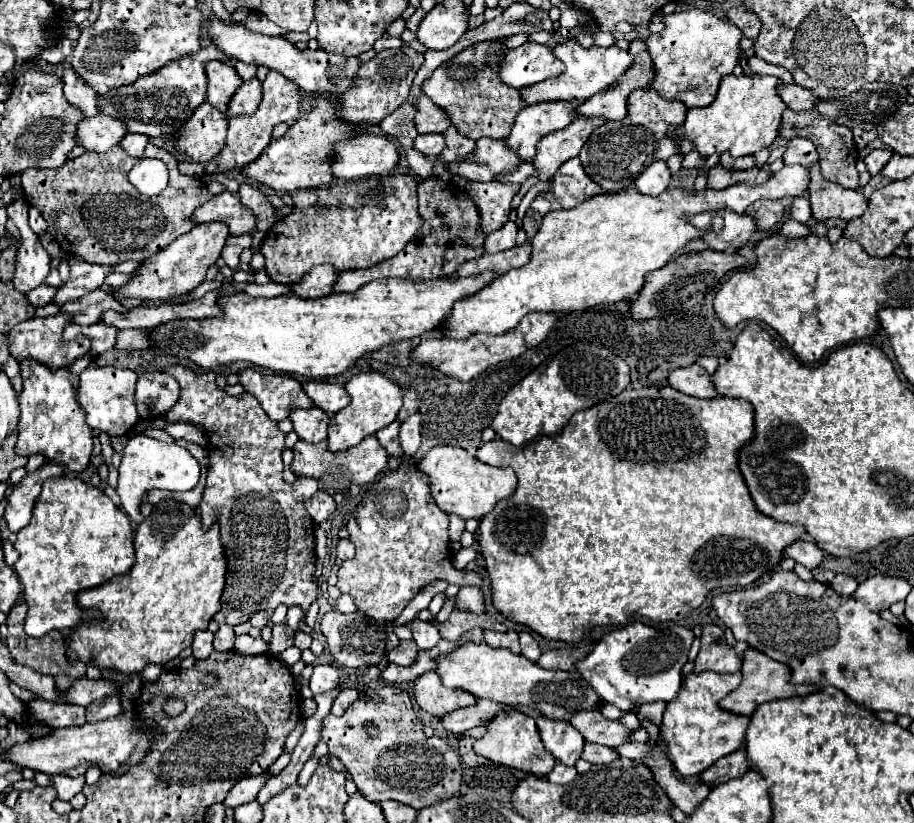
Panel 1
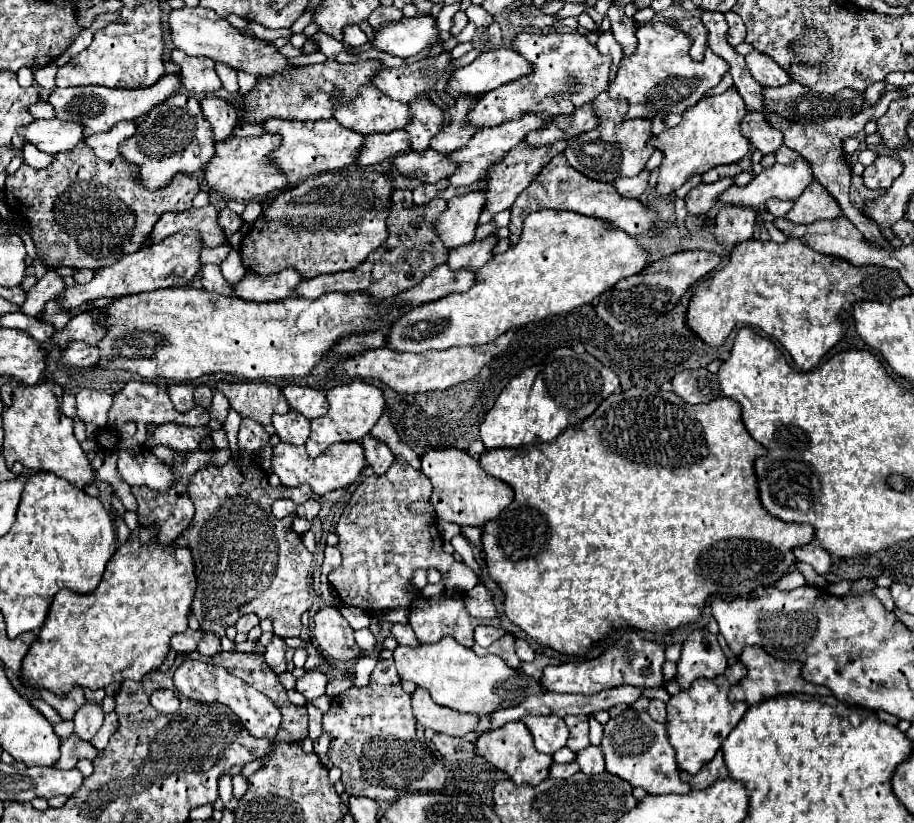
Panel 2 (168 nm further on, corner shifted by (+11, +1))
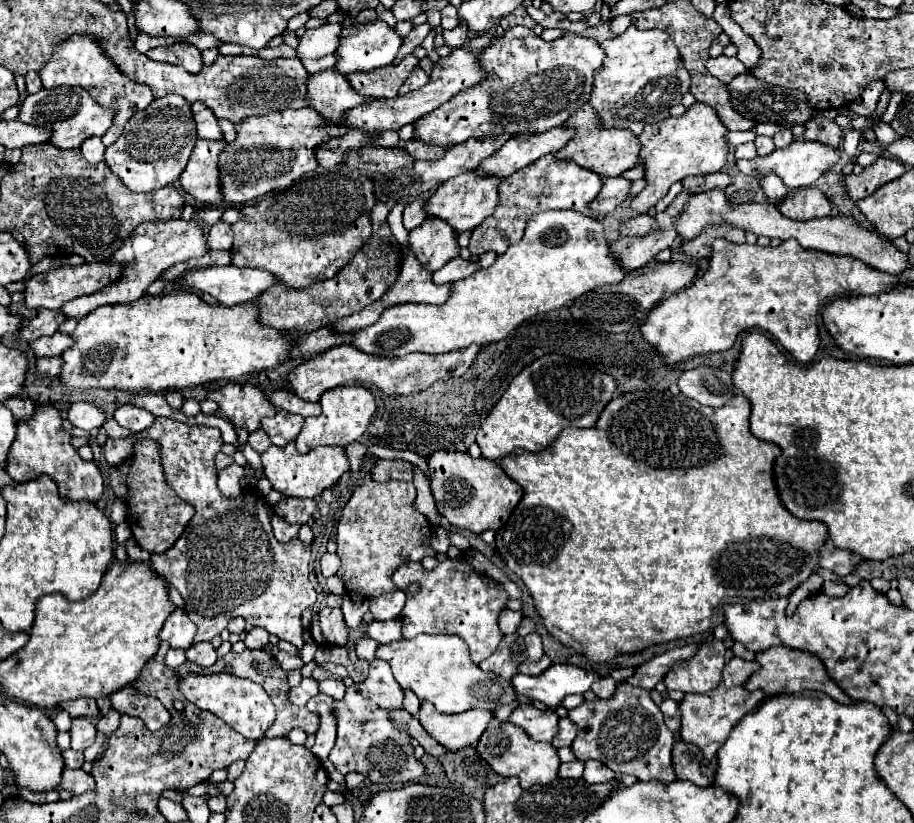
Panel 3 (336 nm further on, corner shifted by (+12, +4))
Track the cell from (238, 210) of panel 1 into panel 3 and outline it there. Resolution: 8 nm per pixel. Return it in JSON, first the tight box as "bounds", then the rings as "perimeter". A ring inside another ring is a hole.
{"bounds":[60,218,210,318],"perimeter":[[[178,218],[178,220],[156,222],[156,224],[140,224],[132,232],[132,236],[128,240],[124,240],[124,244],[108,260],[108,262],[116,262],[116,264],[126,264],[122,278],[118,282],[114,282],[112,286],[100,290],[100,292],[80,296],[80,298],[64,304],[60,310],[68,318],[82,318],[82,316],[90,314],[92,310],[96,310],[98,306],[104,306],[104,304],[122,304],[122,302],[138,300],[146,292],[146,288],[156,280],[156,276],[160,276],[166,268],[170,268],[178,262],[186,262],[190,258],[200,258],[208,250],[210,248],[208,248],[208,242],[206,242],[204,228],[198,224],[196,218],[190,218],[190,220]]]}

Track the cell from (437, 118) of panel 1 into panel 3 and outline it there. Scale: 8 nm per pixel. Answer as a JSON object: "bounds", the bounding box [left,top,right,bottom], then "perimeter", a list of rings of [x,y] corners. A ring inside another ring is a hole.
{"bounds":[308,70,364,120],"perimeter":[[[322,70],[310,76],[308,82],[310,106],[316,108],[326,120],[344,120],[344,112],[364,104],[360,96],[346,80],[344,74],[334,70]]]}

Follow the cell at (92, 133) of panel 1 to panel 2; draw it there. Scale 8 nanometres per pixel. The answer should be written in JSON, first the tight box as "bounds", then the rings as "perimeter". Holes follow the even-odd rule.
{"bounds":[17,119,83,155],"perimeter":[[[59,119],[33,121],[19,127],[17,133],[39,151],[51,155],[57,151],[67,151],[69,147],[75,147],[79,141],[83,141],[81,127],[77,127],[77,123],[61,123]]]}

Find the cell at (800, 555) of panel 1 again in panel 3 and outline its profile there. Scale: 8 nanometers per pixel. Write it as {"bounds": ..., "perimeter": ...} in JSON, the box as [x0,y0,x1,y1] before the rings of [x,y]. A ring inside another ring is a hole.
{"bounds":[818,542,854,576],"perimeter":[[[826,542],[820,550],[818,550],[818,564],[838,576],[846,576],[854,570],[854,562],[852,562],[852,552],[850,550],[840,550],[836,548],[832,542]]]}

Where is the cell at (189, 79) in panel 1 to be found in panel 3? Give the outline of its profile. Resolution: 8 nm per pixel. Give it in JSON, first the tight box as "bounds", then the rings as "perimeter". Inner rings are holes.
{"bounds":[20,86,114,148],"perimeter":[[[58,86],[58,88],[42,88],[36,94],[30,94],[24,98],[22,108],[20,108],[20,120],[38,124],[38,126],[50,126],[54,136],[50,144],[58,148],[78,148],[86,138],[90,136],[104,136],[104,132],[112,126],[114,122],[112,108],[100,108],[92,96],[84,88],[68,88],[68,86]]]}

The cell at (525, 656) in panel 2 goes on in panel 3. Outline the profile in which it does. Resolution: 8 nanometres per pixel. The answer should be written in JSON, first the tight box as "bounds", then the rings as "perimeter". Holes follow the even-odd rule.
{"bounds":[524,634,544,660],"perimeter":[[[528,634],[526,638],[524,638],[524,642],[526,642],[526,650],[528,650],[528,658],[530,660],[540,660],[540,656],[544,654],[542,652],[542,642],[540,642],[540,636],[538,634]]]}

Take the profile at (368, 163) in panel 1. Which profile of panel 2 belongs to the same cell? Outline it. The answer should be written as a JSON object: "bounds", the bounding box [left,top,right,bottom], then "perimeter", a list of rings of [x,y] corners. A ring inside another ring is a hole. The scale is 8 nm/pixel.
{"bounds":[263,117,363,185],"perimeter":[[[271,117],[263,123],[265,133],[275,133],[281,137],[279,147],[273,151],[271,161],[285,173],[289,185],[305,181],[309,175],[319,175],[325,171],[337,171],[355,163],[357,153],[361,151],[363,135],[347,131],[335,119],[317,119],[317,121],[291,121]]]}

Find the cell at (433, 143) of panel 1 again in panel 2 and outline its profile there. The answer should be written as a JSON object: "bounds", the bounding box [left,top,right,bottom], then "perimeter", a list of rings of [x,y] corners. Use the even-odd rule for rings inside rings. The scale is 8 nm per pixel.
{"bounds":[357,129,409,165],"perimeter":[[[395,129],[389,133],[369,133],[365,135],[365,143],[357,157],[357,165],[375,165],[385,159],[397,157],[405,151],[409,151],[409,135],[403,129]]]}

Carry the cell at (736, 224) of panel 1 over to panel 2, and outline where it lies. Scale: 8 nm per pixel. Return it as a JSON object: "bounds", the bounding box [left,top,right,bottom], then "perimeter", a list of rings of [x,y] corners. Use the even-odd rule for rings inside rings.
{"bounds":[511,153,659,245],"perimeter":[[[563,153],[555,155],[543,169],[541,173],[529,183],[529,187],[517,197],[517,201],[513,203],[511,207],[511,245],[515,245],[519,241],[519,235],[521,235],[521,217],[529,215],[531,211],[537,211],[537,209],[567,209],[567,211],[575,211],[575,213],[581,213],[581,215],[587,215],[587,217],[595,217],[595,219],[603,219],[619,229],[623,229],[625,233],[629,235],[639,235],[639,233],[647,233],[651,229],[659,229],[659,223],[657,223],[657,215],[649,209],[645,209],[637,199],[625,199],[621,195],[617,195],[615,187],[611,183],[601,183],[601,181],[593,181],[585,175],[581,175],[579,171],[575,171],[573,167],[569,167],[567,159]]]}

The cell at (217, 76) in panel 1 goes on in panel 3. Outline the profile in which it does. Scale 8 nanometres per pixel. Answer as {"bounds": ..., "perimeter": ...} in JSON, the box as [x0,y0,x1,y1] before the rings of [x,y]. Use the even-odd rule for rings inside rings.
{"bounds":[146,42,204,72],"perimeter":[[[176,42],[170,46],[162,46],[162,48],[154,48],[150,52],[146,52],[146,56],[150,60],[156,62],[166,62],[166,64],[174,64],[174,66],[182,66],[186,68],[186,72],[200,72],[204,68],[202,62],[202,52],[186,42]]]}

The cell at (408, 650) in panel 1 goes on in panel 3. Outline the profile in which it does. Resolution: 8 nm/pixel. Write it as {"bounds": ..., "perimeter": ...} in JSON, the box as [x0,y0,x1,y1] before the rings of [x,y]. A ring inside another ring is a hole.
{"bounds":[376,634,516,714],"perimeter":[[[420,634],[412,640],[390,642],[376,650],[376,658],[382,658],[392,666],[394,678],[402,688],[410,688],[420,700],[430,700],[438,712],[460,714],[470,708],[494,710],[516,700],[512,682],[494,672],[484,672],[474,664],[468,646],[458,636]]]}

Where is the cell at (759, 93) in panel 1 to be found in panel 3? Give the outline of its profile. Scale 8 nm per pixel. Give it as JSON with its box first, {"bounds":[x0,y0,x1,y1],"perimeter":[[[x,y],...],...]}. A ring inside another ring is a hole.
{"bounds":[632,104,728,212],"perimeter":[[[694,104],[686,110],[686,114],[678,118],[666,118],[664,122],[648,124],[644,132],[638,136],[642,142],[640,158],[646,166],[648,186],[632,200],[632,208],[638,212],[650,212],[654,204],[670,190],[674,182],[680,182],[686,176],[696,174],[712,174],[720,172],[728,160],[728,130],[716,116],[716,110],[710,104]]]}

